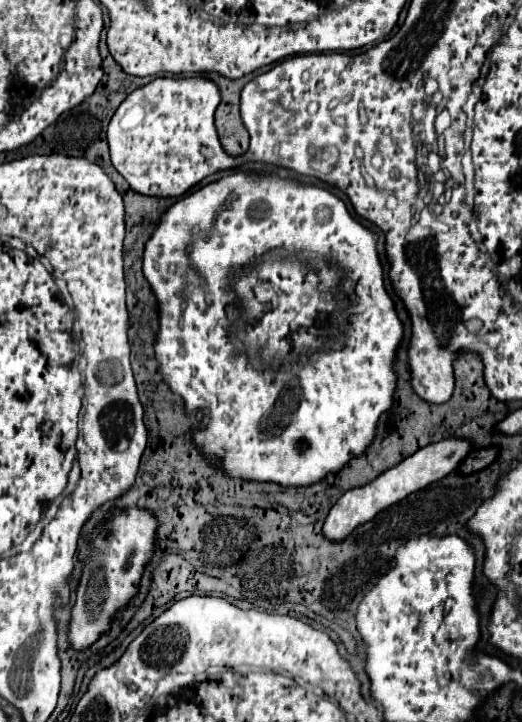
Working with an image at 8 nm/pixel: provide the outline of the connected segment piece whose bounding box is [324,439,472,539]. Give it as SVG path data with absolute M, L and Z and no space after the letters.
M444 439L438 443L426 445L426 447L418 449L414 455L406 457L400 465L388 469L386 473L382 473L380 477L370 481L368 485L346 491L328 513L326 523L324 523L324 535L328 539L348 537L356 529L356 525L374 519L378 515L378 511L382 511L384 507L390 507L392 503L398 503L400 499L408 497L410 493L424 489L426 485L434 483L436 479L442 479L450 473L454 473L458 469L458 465L466 459L470 449L472 449L472 443L468 439Z

